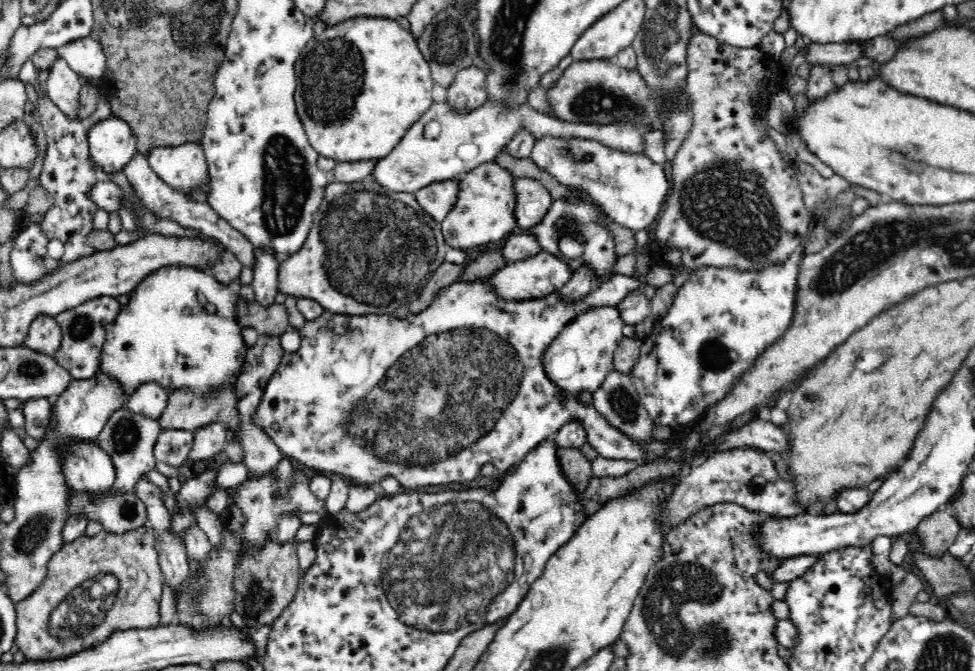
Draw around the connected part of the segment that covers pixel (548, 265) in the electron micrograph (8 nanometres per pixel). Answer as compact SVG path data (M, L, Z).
M540 251L528 260L510 262L489 276L487 282L506 300L524 300L524 298L540 298L540 296L546 296L546 294L560 290L566 283L570 282L573 274L574 270L569 262L564 262L548 251Z

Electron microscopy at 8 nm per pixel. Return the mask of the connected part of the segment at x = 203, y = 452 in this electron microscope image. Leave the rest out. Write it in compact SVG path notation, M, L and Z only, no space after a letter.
M210 423L198 430L193 436L194 446L190 452L190 459L205 460L220 455L227 444L228 428L222 423Z

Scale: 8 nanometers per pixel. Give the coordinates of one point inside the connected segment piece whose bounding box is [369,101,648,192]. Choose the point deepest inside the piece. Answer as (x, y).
(464, 142)

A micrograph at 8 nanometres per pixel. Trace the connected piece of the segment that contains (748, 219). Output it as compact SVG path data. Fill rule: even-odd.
M695 25L691 29L691 34L688 47L686 48L686 64L688 67L688 74L686 74L686 86L685 92L690 95L692 99L692 108L690 110L693 116L693 122L688 136L684 138L678 152L674 154L674 158L670 160L670 188L668 188L668 196L664 200L664 206L659 211L658 217L654 220L653 228L650 228L649 246L655 249L655 252L662 251L662 245L678 249L681 252L680 264L670 267L673 271L678 272L681 269L687 270L690 274L700 267L716 267L716 268L731 268L738 269L738 271L757 271L763 269L764 266L783 263L790 258L794 252L799 251L801 241L806 232L808 232L808 223L812 214L808 212L806 205L802 198L802 191L798 177L794 168L784 165L784 161L780 159L778 151L776 151L776 145L774 141L764 134L764 131L760 131L756 125L754 125L755 108L753 105L763 102L768 99L771 92L780 90L784 85L780 82L782 76L786 76L786 70L780 58L776 60L774 57L762 52L759 48L736 48L729 46L724 42L718 41L718 39L704 35L698 31L698 27Z

